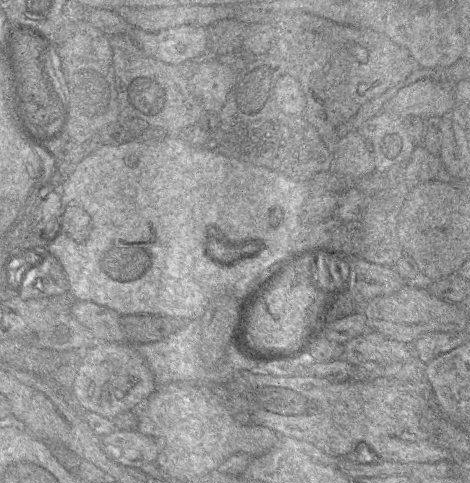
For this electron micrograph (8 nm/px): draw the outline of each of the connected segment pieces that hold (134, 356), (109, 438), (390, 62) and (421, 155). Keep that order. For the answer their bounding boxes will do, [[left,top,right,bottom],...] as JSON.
[[72,341,157,419],[100,429,158,467],[273,12,420,155],[404,144,441,190]]

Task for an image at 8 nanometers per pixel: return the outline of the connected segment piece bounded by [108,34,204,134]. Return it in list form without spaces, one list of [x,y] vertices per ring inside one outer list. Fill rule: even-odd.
[[[127,34],[108,37],[121,119],[140,118],[167,134],[177,133],[198,122],[204,109],[190,92],[188,79],[181,75],[177,66],[146,55]]]

